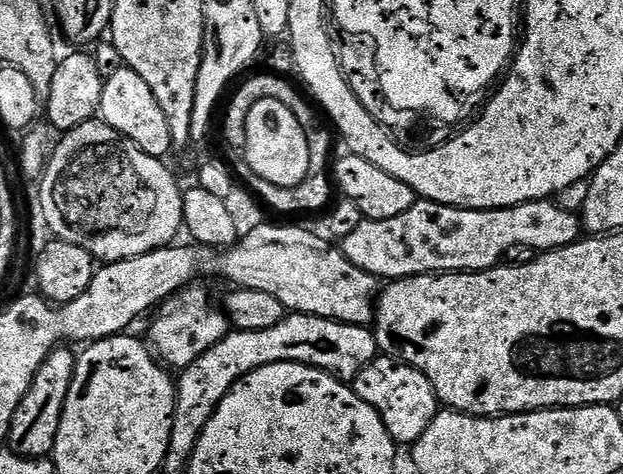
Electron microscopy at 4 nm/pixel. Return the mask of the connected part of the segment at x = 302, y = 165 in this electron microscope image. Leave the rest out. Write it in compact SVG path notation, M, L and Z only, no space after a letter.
M260 99L254 104L252 111L248 111L244 128L246 162L248 167L252 167L252 171L256 171L256 175L260 175L260 179L268 179L268 183L276 183L276 187L285 189L304 183L310 166L308 139L296 115L292 115L292 111L284 107L284 103L276 99Z

